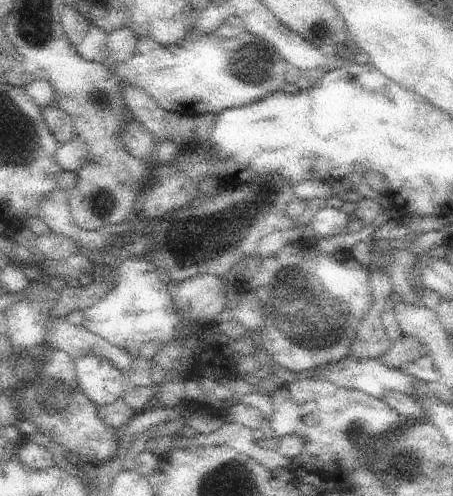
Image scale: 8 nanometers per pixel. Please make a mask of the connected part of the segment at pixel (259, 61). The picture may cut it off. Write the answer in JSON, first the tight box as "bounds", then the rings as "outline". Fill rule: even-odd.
{"bounds":[113,30,290,116],"outline":[[[196,30],[189,31],[181,42],[173,44],[161,44],[149,35],[142,36],[133,56],[124,63],[114,66],[113,72],[122,82],[141,87],[166,111],[187,116],[206,112],[217,116],[224,110],[260,101],[265,95],[286,85],[285,75],[290,65],[272,43],[248,31],[232,39],[224,39],[218,33],[219,31],[213,31],[199,34]]]}

